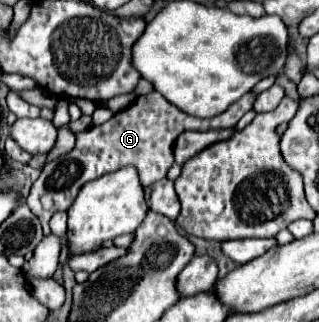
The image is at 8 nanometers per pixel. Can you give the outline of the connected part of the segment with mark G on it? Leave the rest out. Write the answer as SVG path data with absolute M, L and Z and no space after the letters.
M150 92L144 96L138 96L128 108L116 112L108 122L102 126L90 126L84 132L76 134L76 146L70 154L48 162L42 168L40 178L34 182L30 196L26 198L26 204L30 210L40 218L44 234L50 234L48 220L52 218L54 212L58 210L68 210L80 192L80 188L90 182L100 178L102 174L114 172L124 166L136 166L140 174L142 186L150 186L158 180L162 180L170 166L174 164L174 142L176 138L186 132L186 130L212 130L212 128L232 128L236 122L252 110L252 104L256 100L256 94L246 94L246 98L240 98L234 102L224 114L218 114L218 118L192 118L178 110L174 104L170 104L162 94Z

